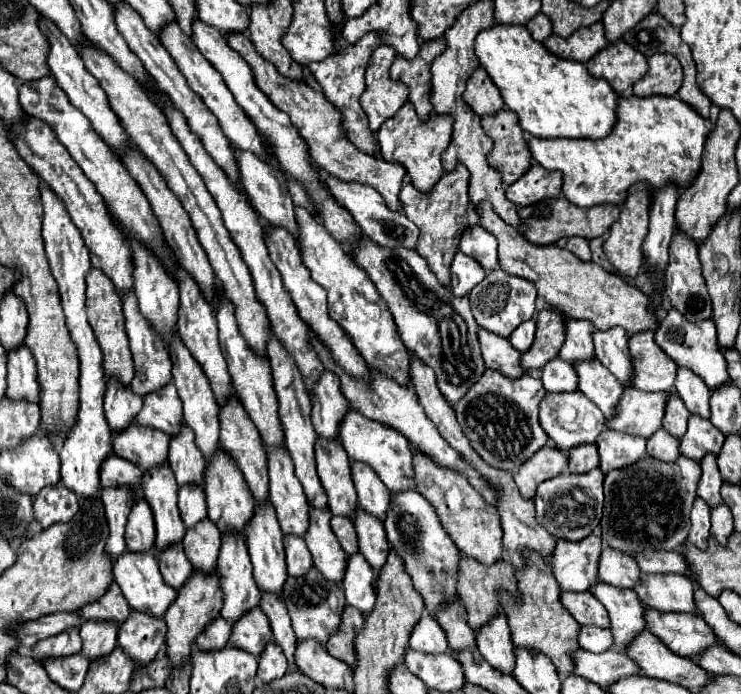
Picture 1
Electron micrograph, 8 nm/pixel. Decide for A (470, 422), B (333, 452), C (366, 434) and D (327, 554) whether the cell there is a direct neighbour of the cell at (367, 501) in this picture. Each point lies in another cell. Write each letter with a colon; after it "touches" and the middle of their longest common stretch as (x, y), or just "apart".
A: apart
B: touches (353, 483)
C: touches (374, 472)
D: apart

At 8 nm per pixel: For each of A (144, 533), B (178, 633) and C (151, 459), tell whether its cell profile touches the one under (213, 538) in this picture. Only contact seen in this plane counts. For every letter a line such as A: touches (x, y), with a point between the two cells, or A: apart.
A: apart
B: touches (204, 574)
C: apart

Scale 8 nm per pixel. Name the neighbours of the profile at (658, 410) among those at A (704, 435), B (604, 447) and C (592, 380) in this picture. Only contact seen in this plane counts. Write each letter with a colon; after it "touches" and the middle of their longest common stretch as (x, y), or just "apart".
A: apart
B: touches (625, 432)
C: touches (616, 405)

